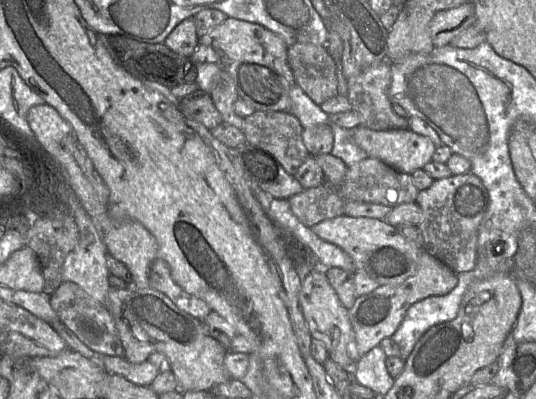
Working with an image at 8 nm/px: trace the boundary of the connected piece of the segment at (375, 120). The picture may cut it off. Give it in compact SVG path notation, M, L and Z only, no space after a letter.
M385 59L365 69L359 75L347 80L348 98L352 110L357 113L360 126L369 129L384 131L409 128L408 119L396 114L389 97L391 83L391 61Z

